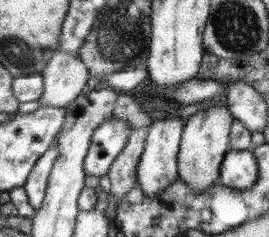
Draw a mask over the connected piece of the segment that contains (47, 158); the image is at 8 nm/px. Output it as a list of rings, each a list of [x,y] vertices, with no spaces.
[[[50,148],[50,151],[40,159],[36,164],[31,178],[28,179],[27,190],[32,201],[32,205],[36,208],[36,212],[40,212],[44,208],[44,203],[47,198],[47,191],[49,188],[49,181],[51,178],[52,170],[55,166],[55,161],[59,156],[58,148]]]

